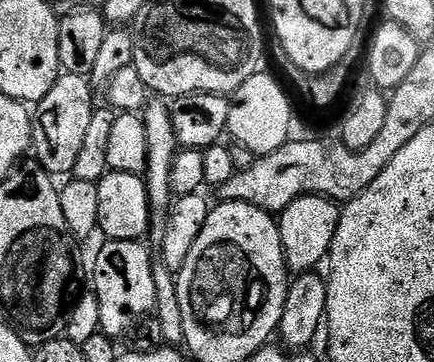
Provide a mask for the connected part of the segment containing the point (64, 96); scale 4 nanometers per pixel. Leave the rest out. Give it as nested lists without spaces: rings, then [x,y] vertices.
[[[63,73],[57,79],[53,91],[45,95],[33,109],[31,127],[31,144],[33,157],[46,173],[70,174],[77,163],[77,155],[81,155],[81,147],[85,143],[85,134],[89,128],[89,119],[93,119],[97,108],[95,97],[91,94],[92,82],[85,77],[72,73]]]

